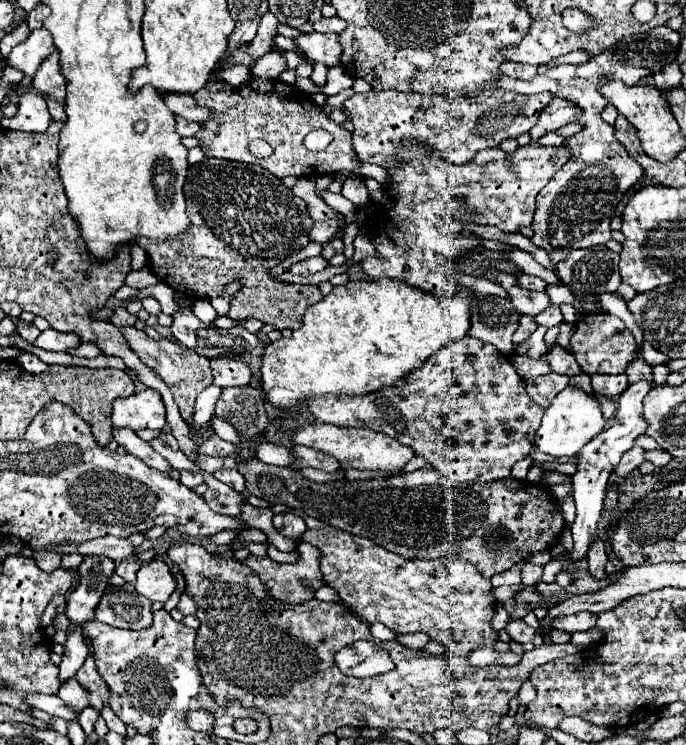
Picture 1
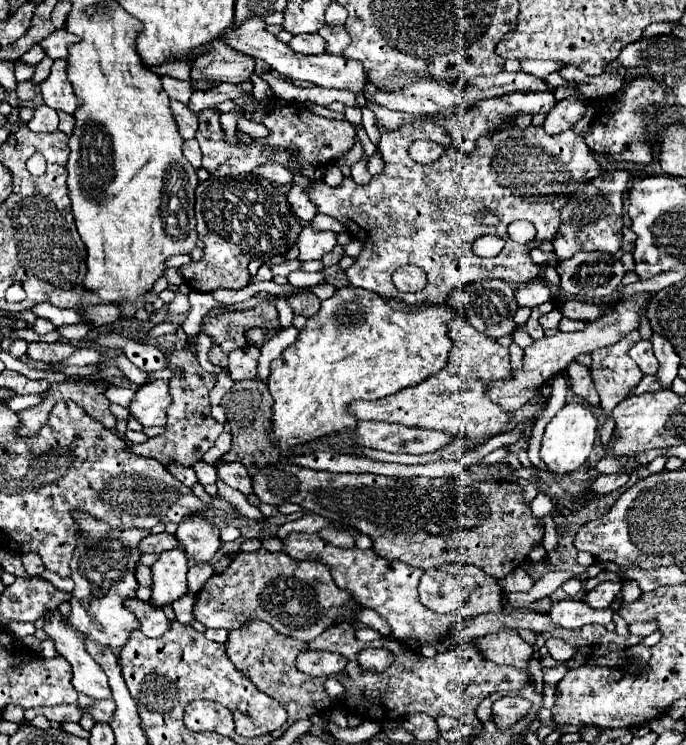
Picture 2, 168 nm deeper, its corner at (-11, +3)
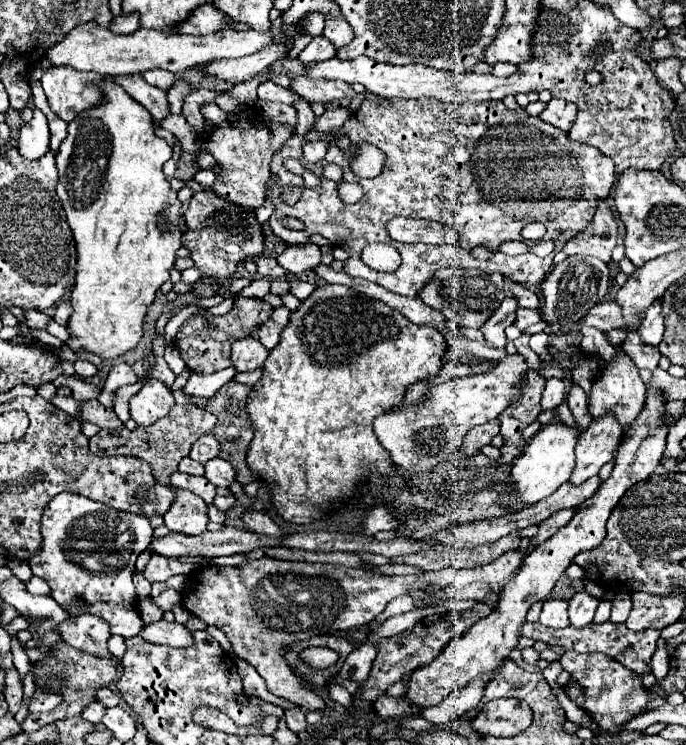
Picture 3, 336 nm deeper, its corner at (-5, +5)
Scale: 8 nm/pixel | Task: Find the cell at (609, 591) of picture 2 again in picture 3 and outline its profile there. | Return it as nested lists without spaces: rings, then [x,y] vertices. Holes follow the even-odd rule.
[[[584,590],[576,592],[576,594],[572,596],[570,608],[568,608],[570,626],[582,628],[582,626],[590,624],[592,618],[594,618],[594,612],[596,612],[596,608],[598,608],[598,604],[600,604],[600,600],[594,598],[594,596],[590,596],[588,592],[584,592]]]

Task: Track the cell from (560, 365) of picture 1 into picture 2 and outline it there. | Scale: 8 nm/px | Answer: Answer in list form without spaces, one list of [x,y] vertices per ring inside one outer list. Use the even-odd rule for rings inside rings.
[[[572,362],[566,372],[568,372],[568,382],[570,382],[572,390],[576,392],[576,396],[580,396],[584,402],[588,402],[592,406],[598,406],[598,394],[596,394],[594,382],[592,382],[590,370],[578,362]]]

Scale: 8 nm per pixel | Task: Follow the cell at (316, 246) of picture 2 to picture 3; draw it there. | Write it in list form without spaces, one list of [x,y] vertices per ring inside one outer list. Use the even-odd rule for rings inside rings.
[[[314,244],[290,246],[278,258],[278,264],[290,274],[302,274],[320,264],[320,248]]]

